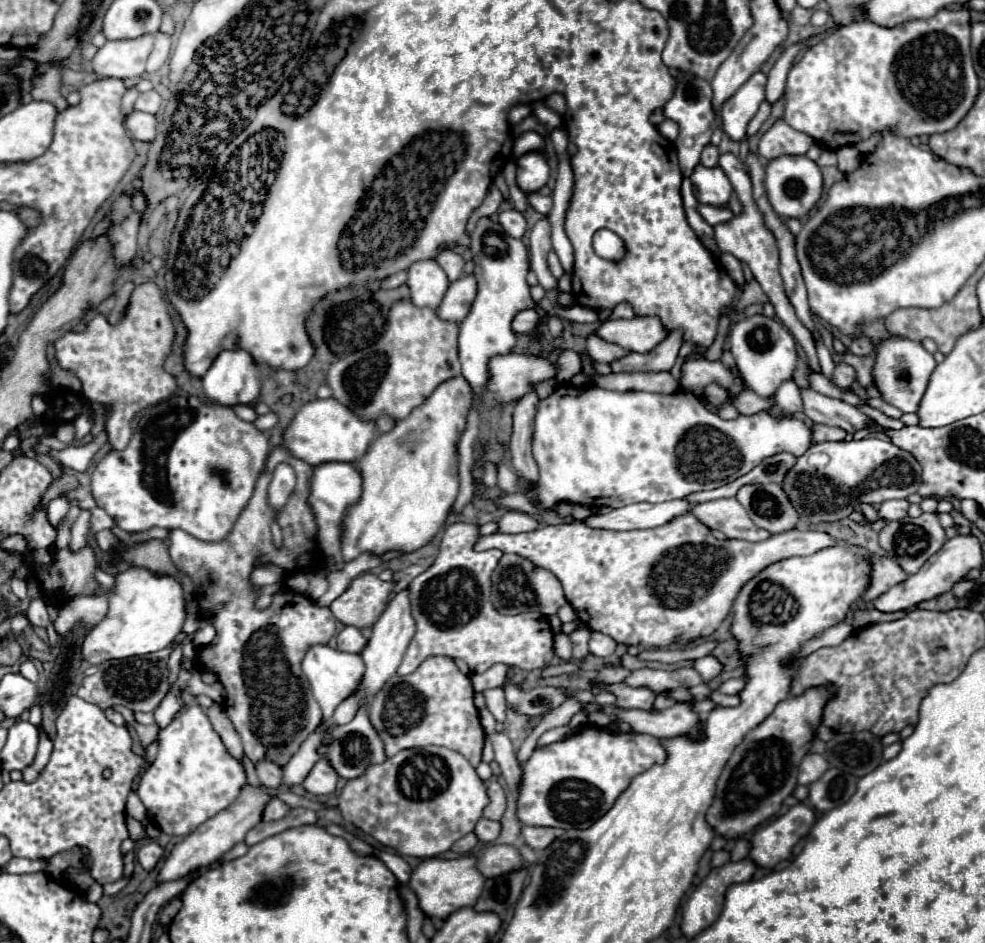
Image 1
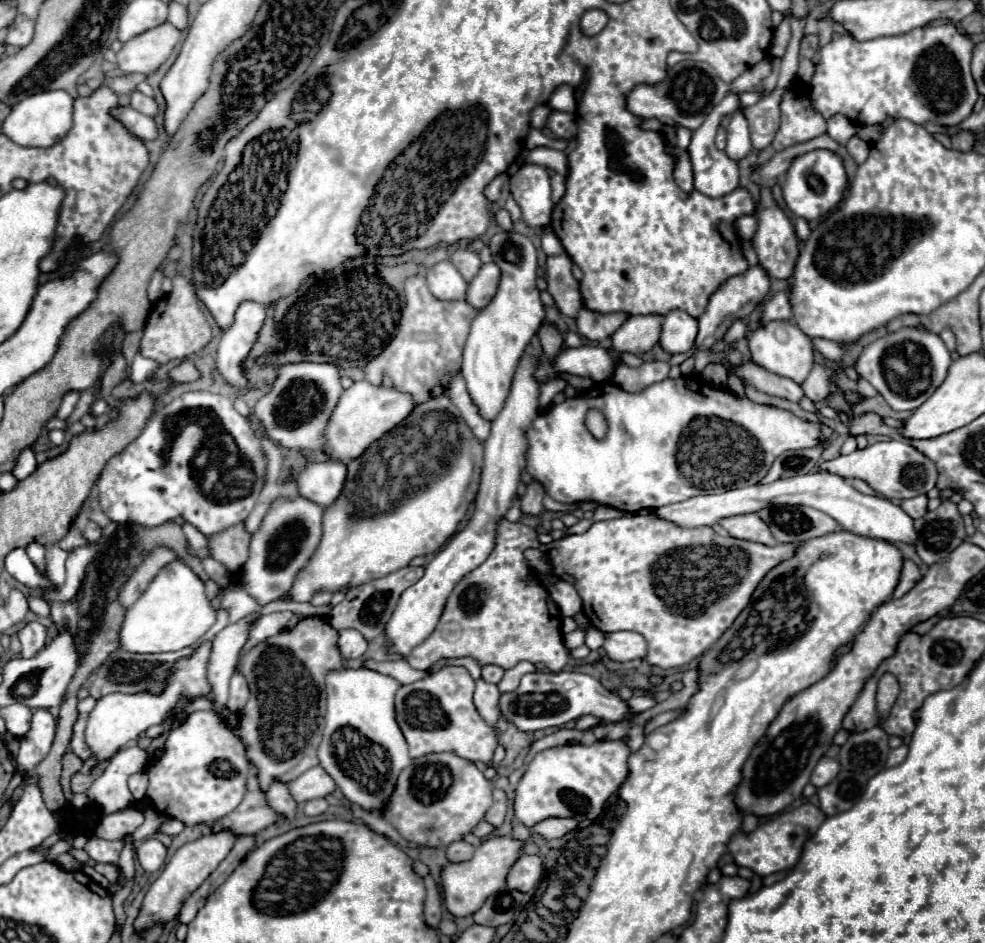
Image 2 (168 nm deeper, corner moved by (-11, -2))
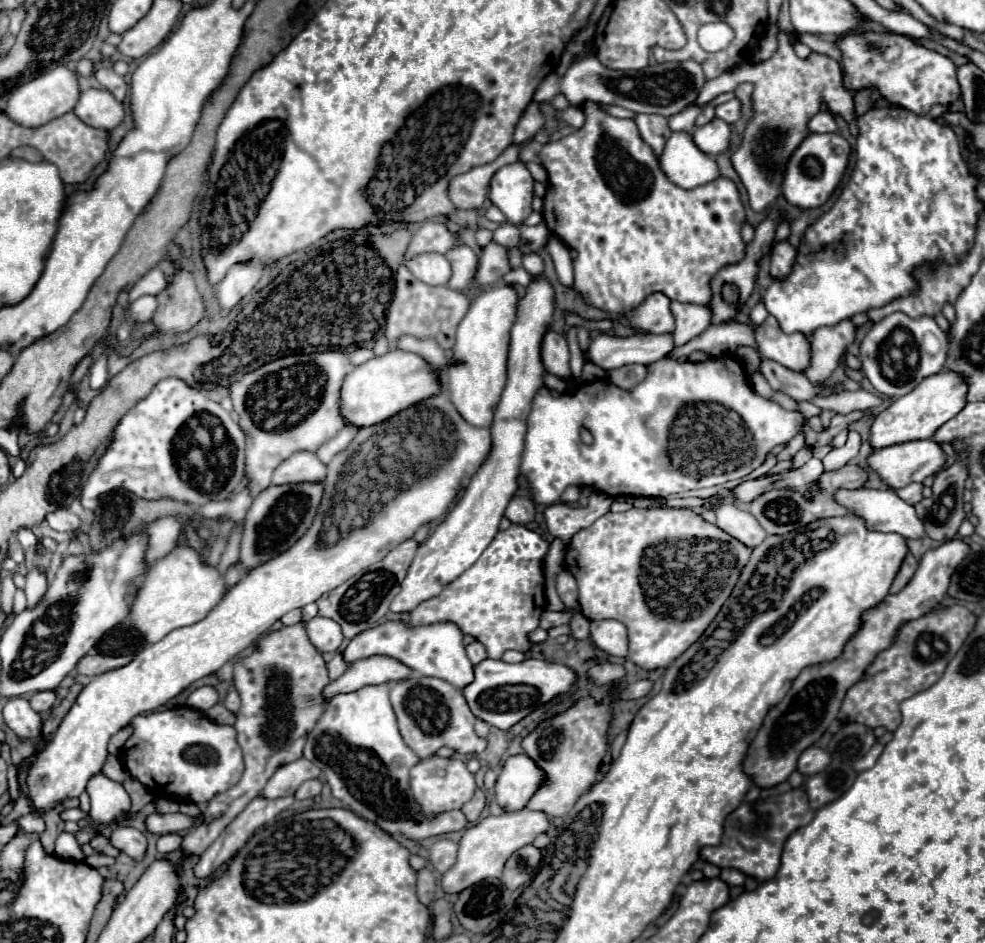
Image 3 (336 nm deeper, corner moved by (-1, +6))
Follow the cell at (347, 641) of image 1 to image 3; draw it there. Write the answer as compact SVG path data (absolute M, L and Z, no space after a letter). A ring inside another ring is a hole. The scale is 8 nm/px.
M314 617L306 623L306 633L310 643L318 649L318 651L336 651L342 645L342 629L338 627L338 623L334 623L332 619L326 617Z

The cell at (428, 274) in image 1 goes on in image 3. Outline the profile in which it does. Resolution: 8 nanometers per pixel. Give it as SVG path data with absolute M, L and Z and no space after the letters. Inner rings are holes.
M420 253L406 261L412 275L428 285L446 285L450 279L450 263L440 253Z

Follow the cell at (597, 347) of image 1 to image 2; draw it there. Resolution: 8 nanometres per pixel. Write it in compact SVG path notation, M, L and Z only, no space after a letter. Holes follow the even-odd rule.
M634 315L610 339L614 353L642 355L650 351L660 337L660 315Z

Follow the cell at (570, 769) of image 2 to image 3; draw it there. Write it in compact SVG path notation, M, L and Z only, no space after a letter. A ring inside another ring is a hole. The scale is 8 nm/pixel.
M522 753L508 757L494 785L496 803L504 811L520 811L522 807L526 807L530 795L534 795L542 779L542 771L534 767L534 761L528 755Z

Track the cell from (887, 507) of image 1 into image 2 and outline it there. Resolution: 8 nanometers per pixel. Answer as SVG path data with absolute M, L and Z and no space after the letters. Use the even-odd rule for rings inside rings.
M918 495L918 497L912 497L912 499L904 499L900 503L900 507L912 517L912 519L918 519L918 517L924 517L926 515L926 503L928 503L928 497L926 495Z

